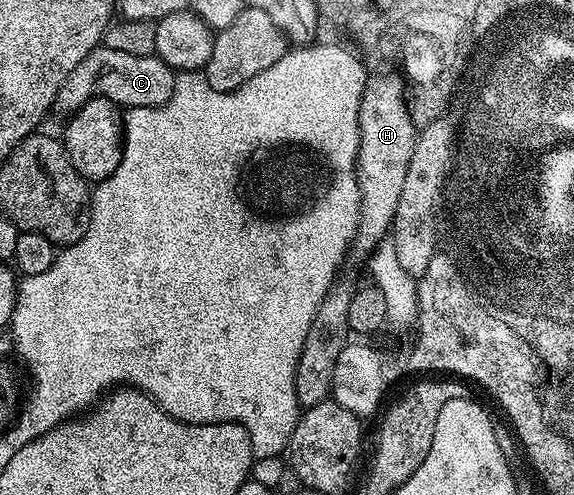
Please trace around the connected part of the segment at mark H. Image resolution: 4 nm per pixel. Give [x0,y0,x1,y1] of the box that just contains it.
[353,72,414,258]

